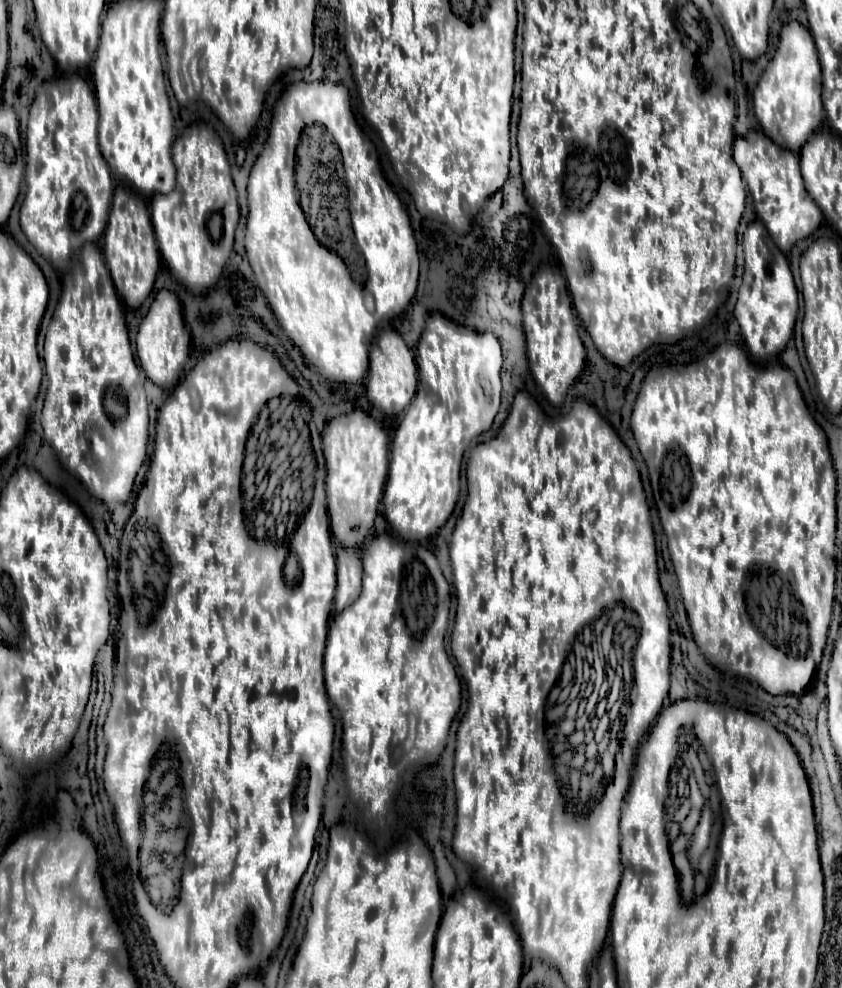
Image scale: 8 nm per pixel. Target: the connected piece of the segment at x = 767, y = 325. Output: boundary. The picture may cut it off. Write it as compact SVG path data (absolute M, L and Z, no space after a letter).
M754 220L748 226L748 230L744 232L742 246L746 256L746 266L734 316L740 324L744 342L748 346L748 354L754 360L770 360L786 348L792 336L798 312L798 292L786 256L776 248L776 244L768 236L760 220Z

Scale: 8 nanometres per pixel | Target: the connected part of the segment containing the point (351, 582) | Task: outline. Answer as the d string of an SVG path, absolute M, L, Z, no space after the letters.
M336 550L336 596L334 596L334 610L344 610L358 598L360 584L362 584L362 562L360 558L350 550Z

